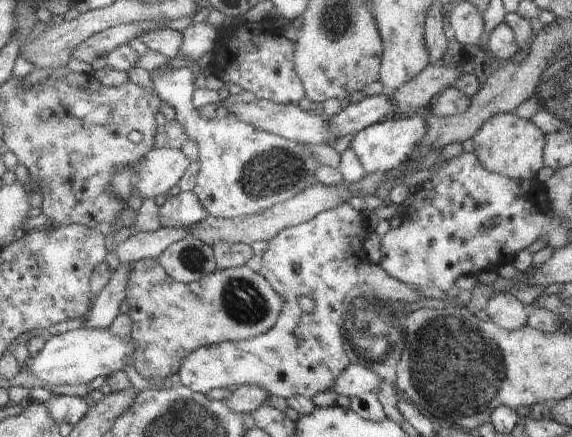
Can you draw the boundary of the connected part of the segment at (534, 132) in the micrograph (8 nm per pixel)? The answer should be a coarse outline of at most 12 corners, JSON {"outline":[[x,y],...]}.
{"outline":[[514,113],[488,117],[471,137],[489,172],[536,179],[544,133]]}

